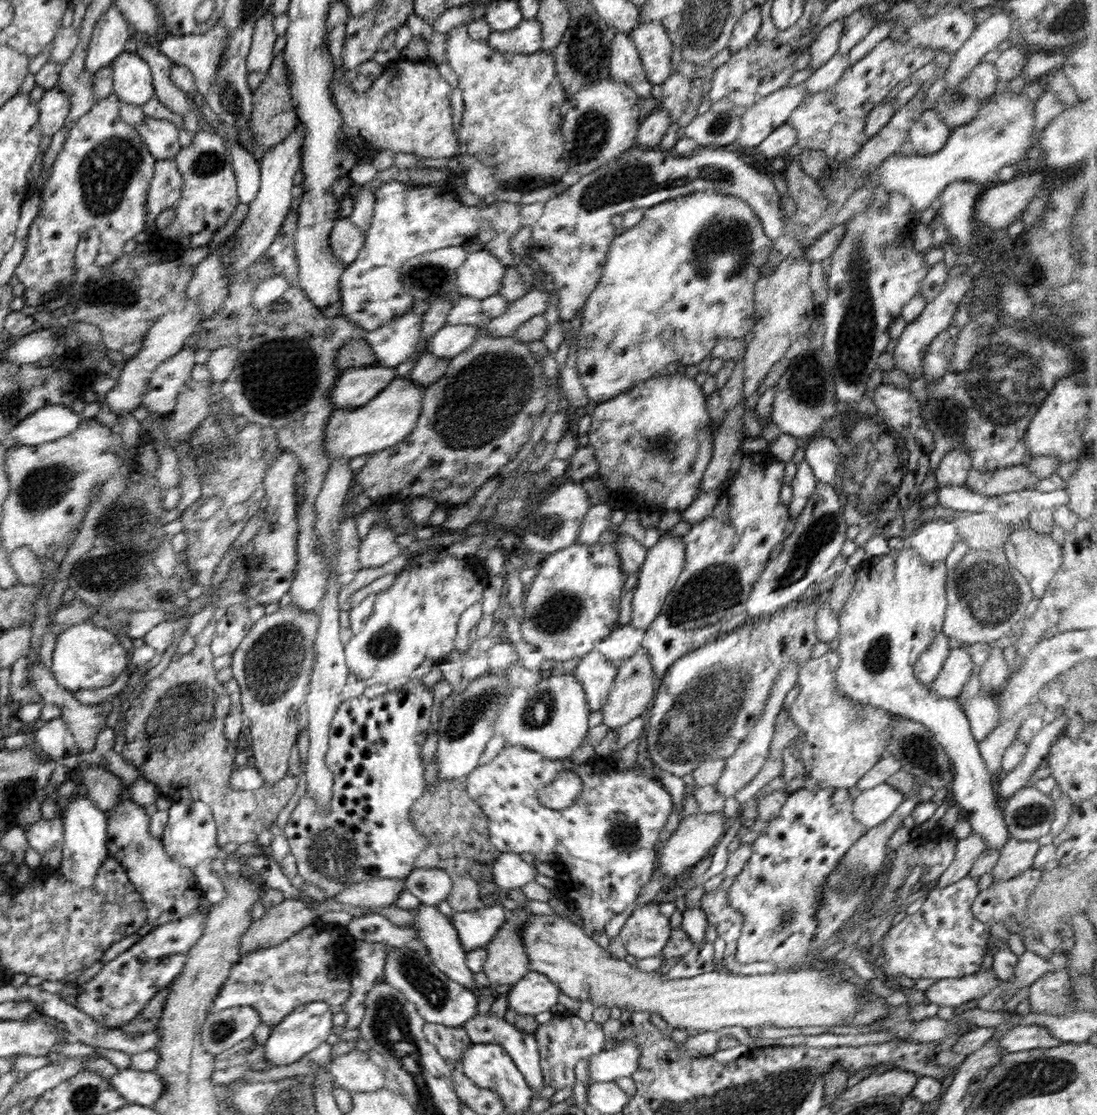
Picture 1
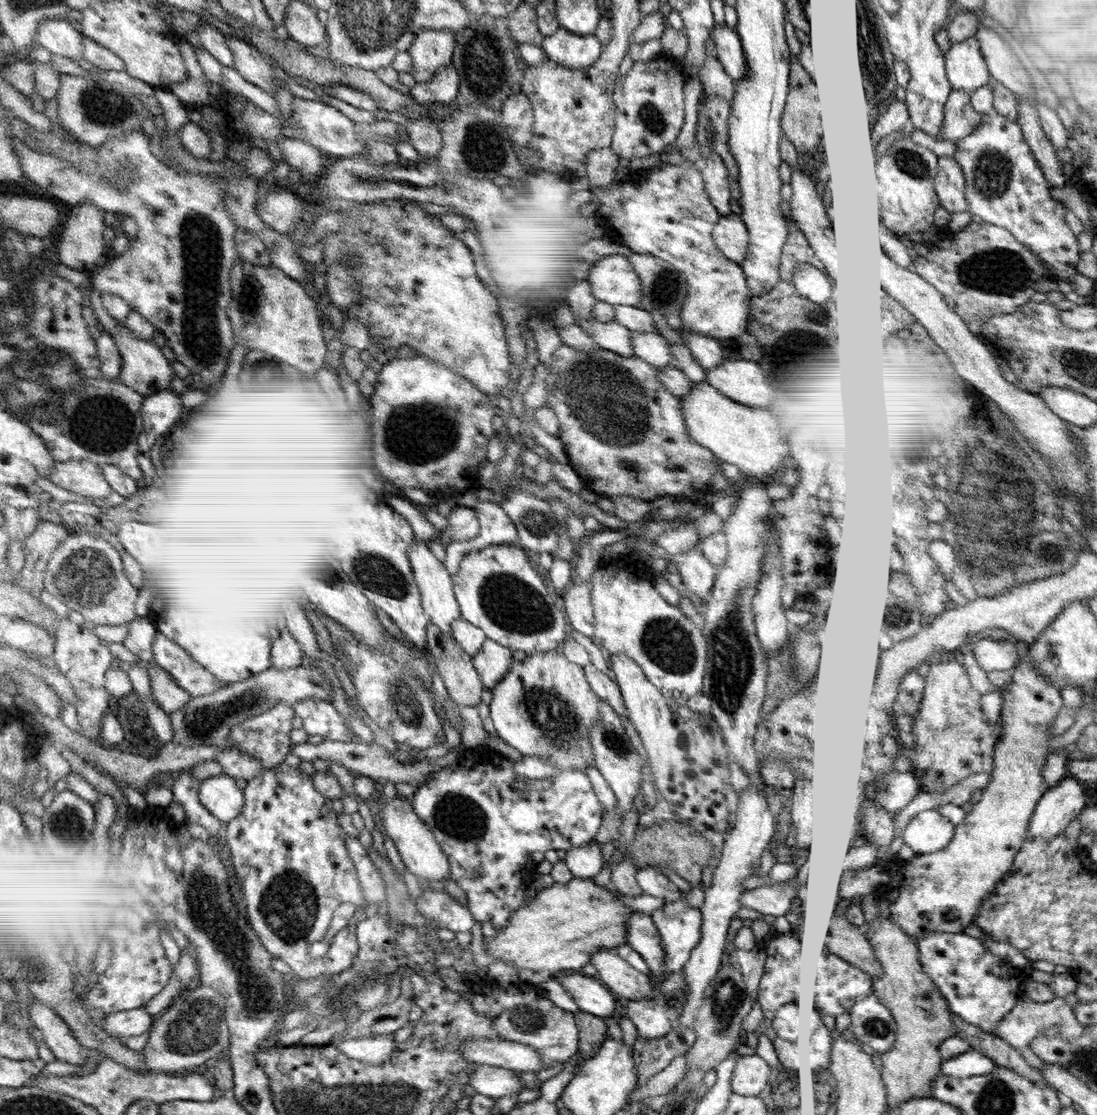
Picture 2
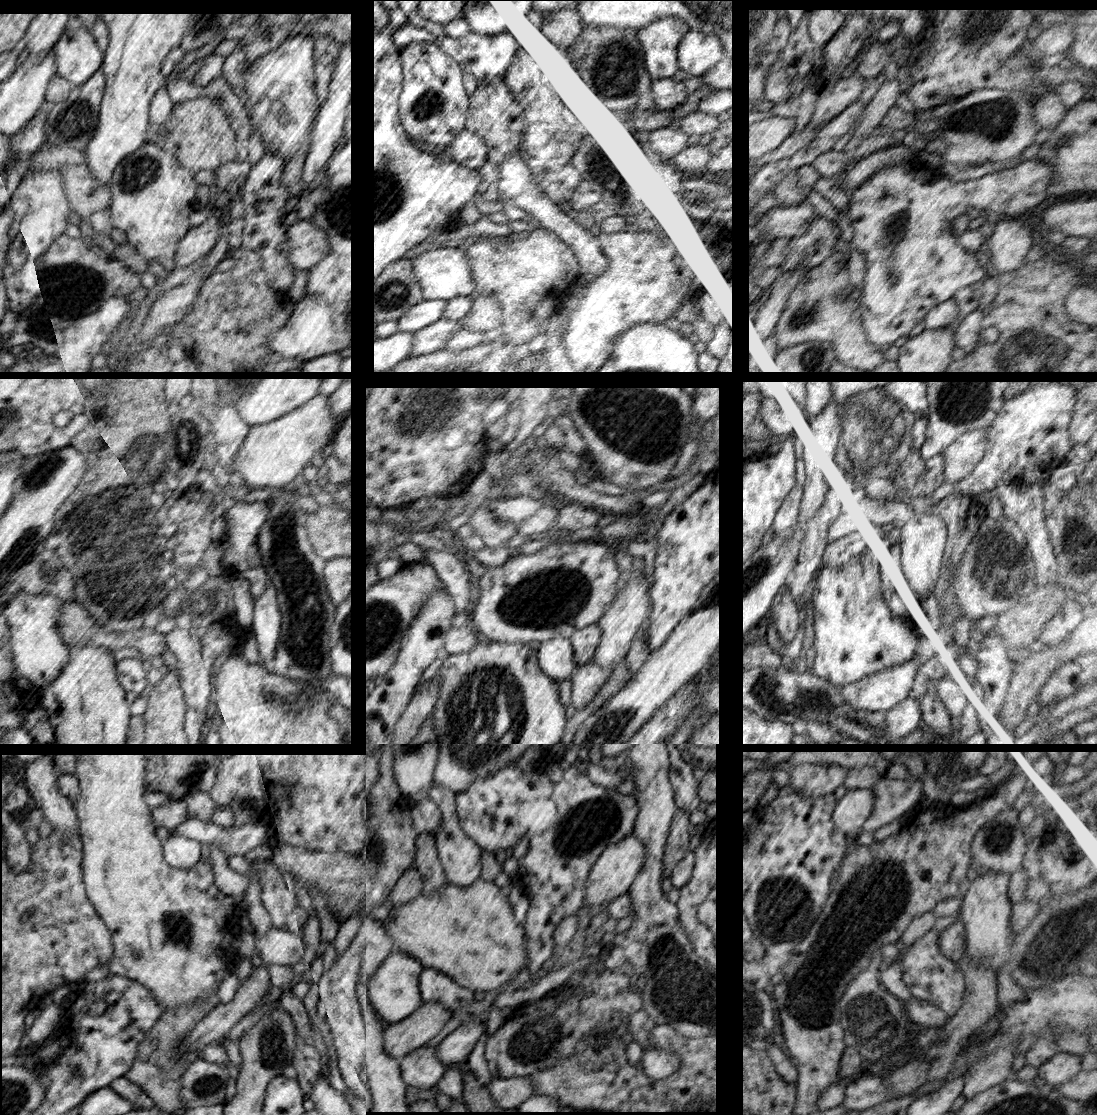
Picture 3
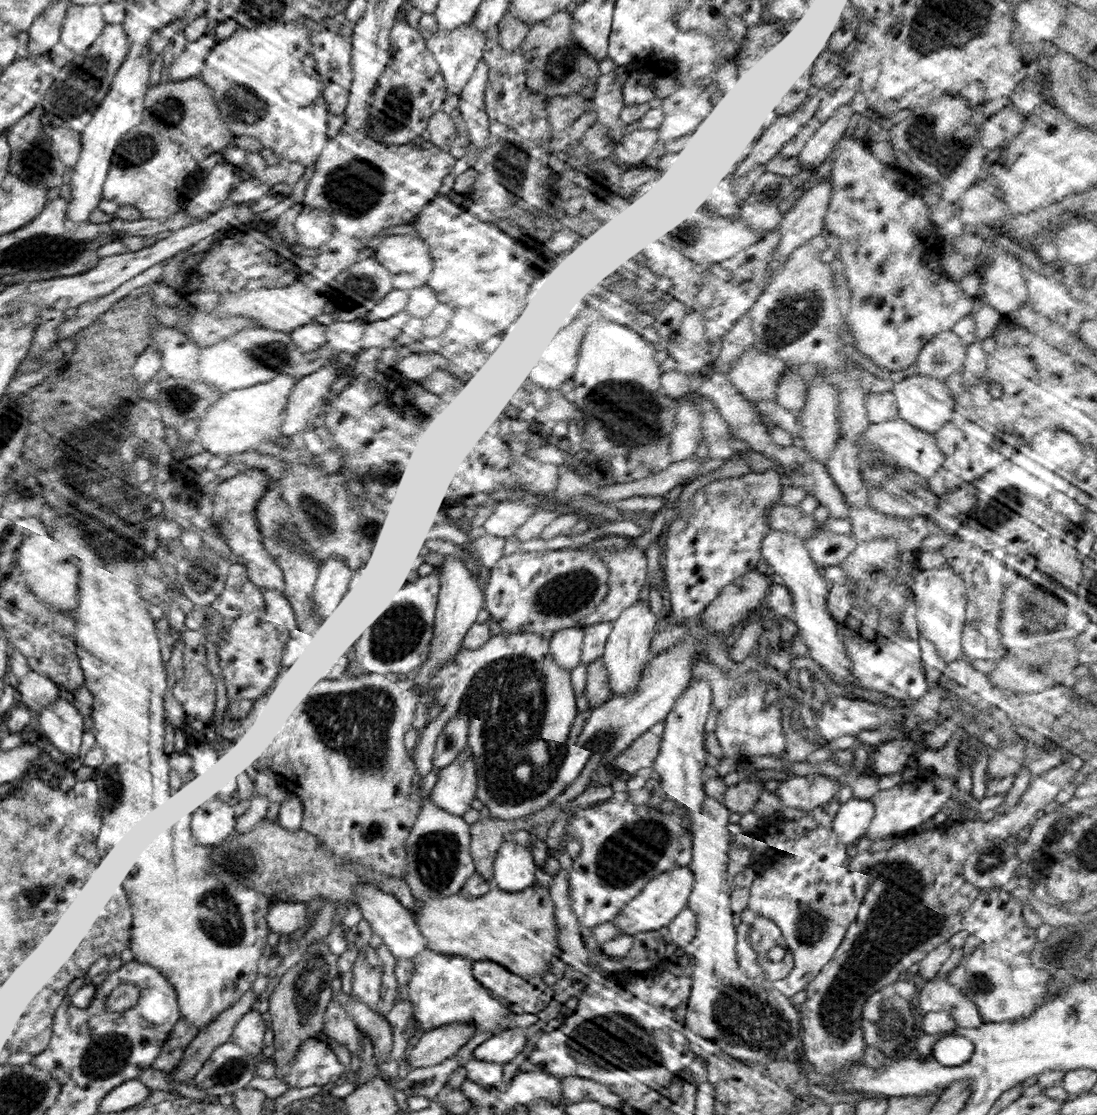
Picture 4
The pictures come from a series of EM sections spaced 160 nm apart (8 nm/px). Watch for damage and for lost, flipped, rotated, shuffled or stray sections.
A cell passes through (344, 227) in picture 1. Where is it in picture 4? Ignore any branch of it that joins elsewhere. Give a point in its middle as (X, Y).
(314, 226)

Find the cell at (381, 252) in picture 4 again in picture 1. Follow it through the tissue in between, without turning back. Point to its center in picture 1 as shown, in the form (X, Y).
(481, 277)

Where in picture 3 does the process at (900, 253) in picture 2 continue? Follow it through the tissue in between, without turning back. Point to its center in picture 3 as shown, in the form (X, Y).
(199, 242)

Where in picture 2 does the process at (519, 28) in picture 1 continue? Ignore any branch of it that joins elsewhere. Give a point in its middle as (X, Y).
(572, 51)

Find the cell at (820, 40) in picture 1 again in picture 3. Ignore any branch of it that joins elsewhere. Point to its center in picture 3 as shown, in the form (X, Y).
(832, 100)

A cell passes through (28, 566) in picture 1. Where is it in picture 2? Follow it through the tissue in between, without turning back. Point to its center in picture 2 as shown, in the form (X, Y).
(797, 731)

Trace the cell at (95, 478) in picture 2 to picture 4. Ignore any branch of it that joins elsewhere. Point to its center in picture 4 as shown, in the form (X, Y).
(955, 508)

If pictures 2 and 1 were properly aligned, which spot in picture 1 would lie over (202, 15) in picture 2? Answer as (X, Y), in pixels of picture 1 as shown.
(857, 13)

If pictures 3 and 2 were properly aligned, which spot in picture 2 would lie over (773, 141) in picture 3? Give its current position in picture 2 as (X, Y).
(336, 138)

